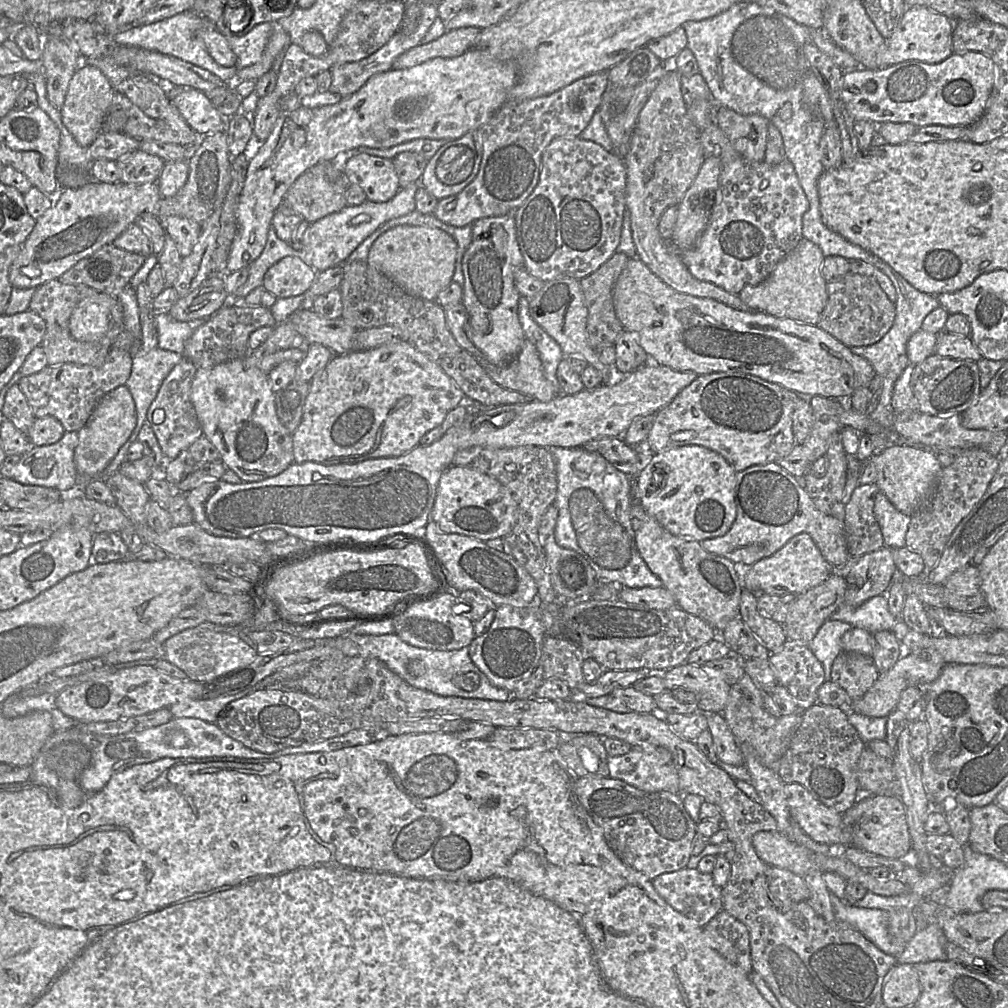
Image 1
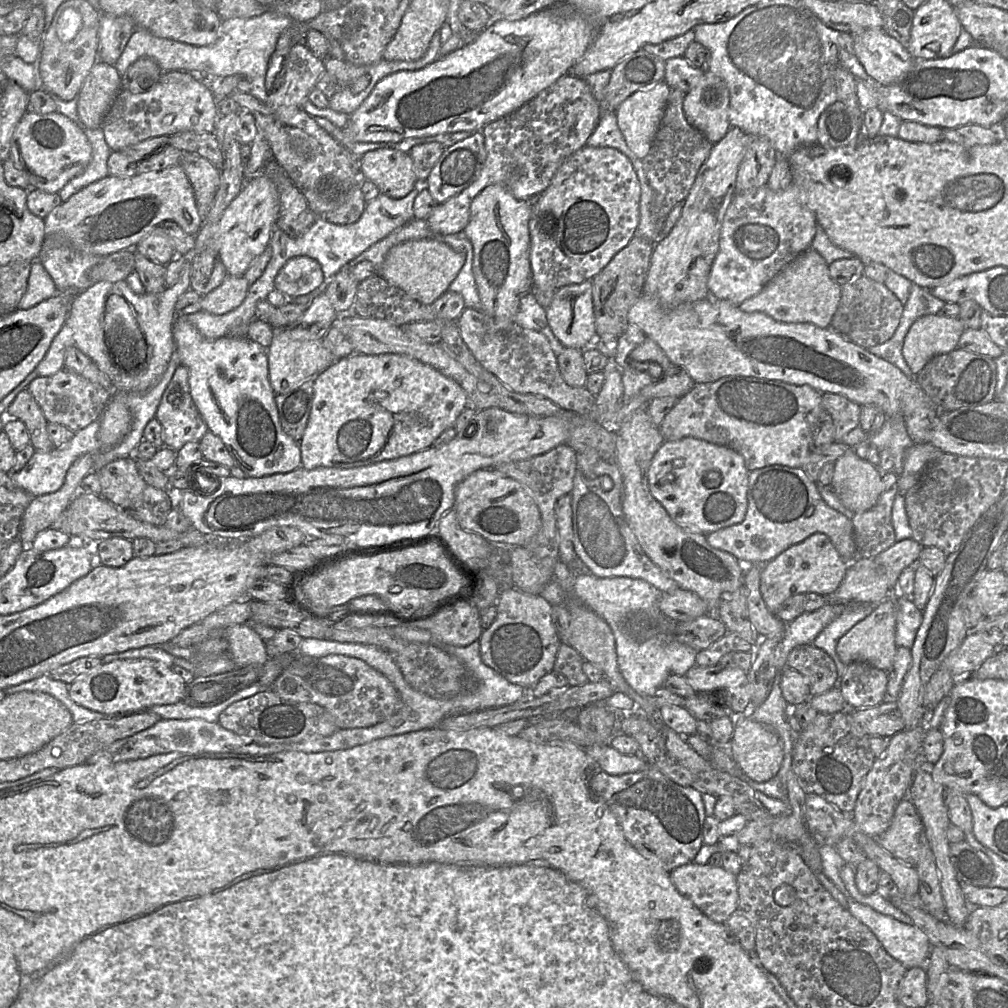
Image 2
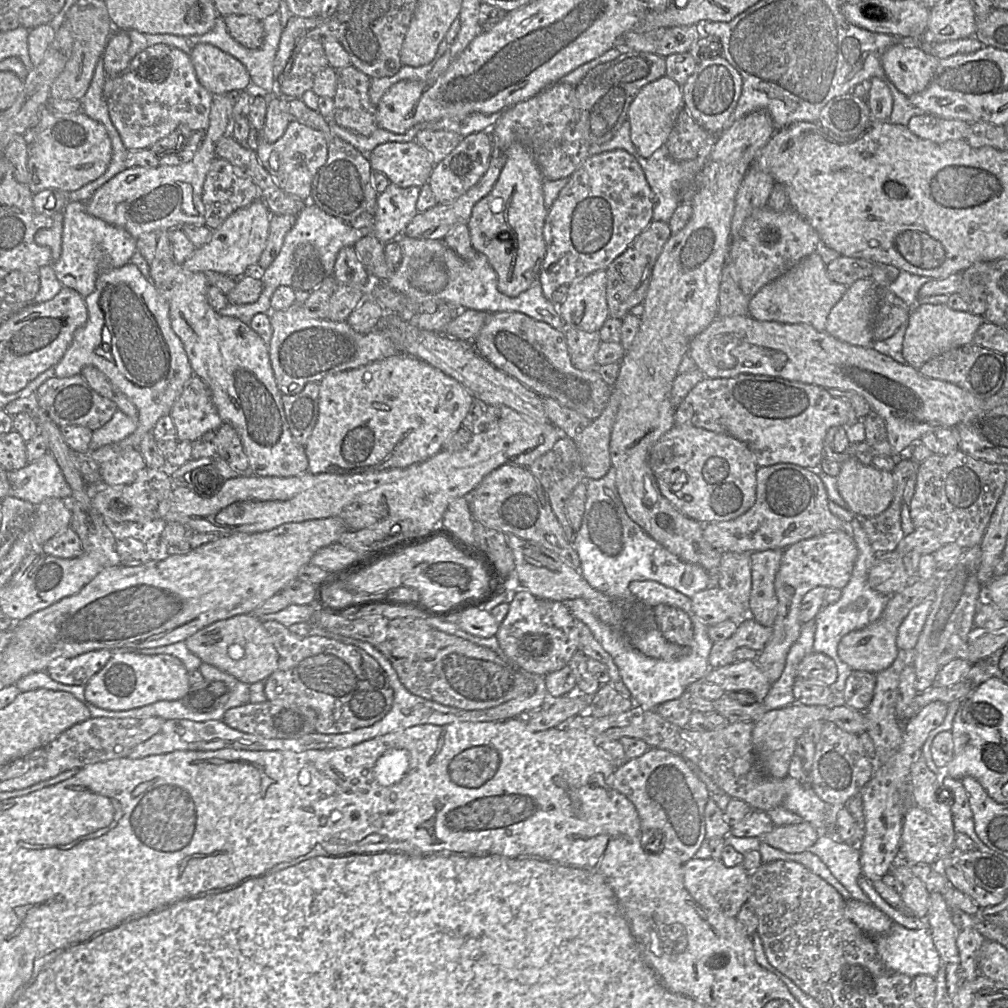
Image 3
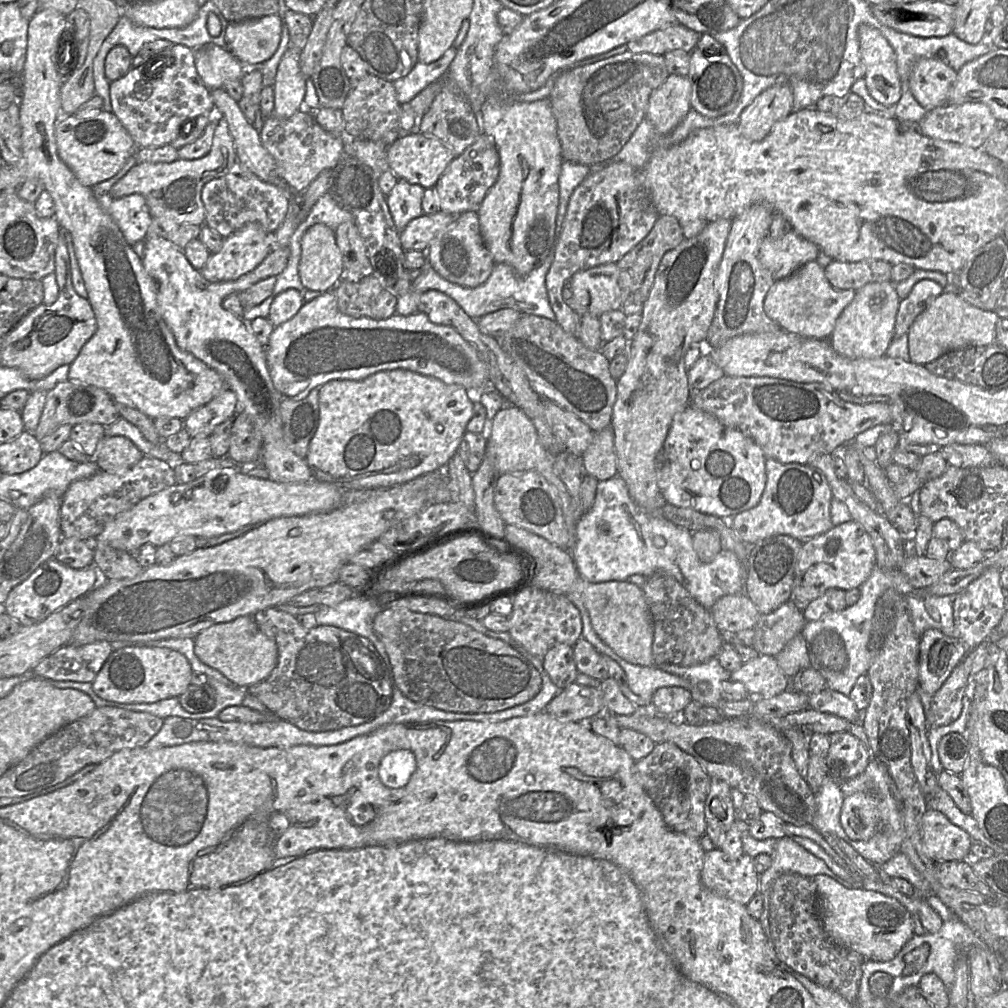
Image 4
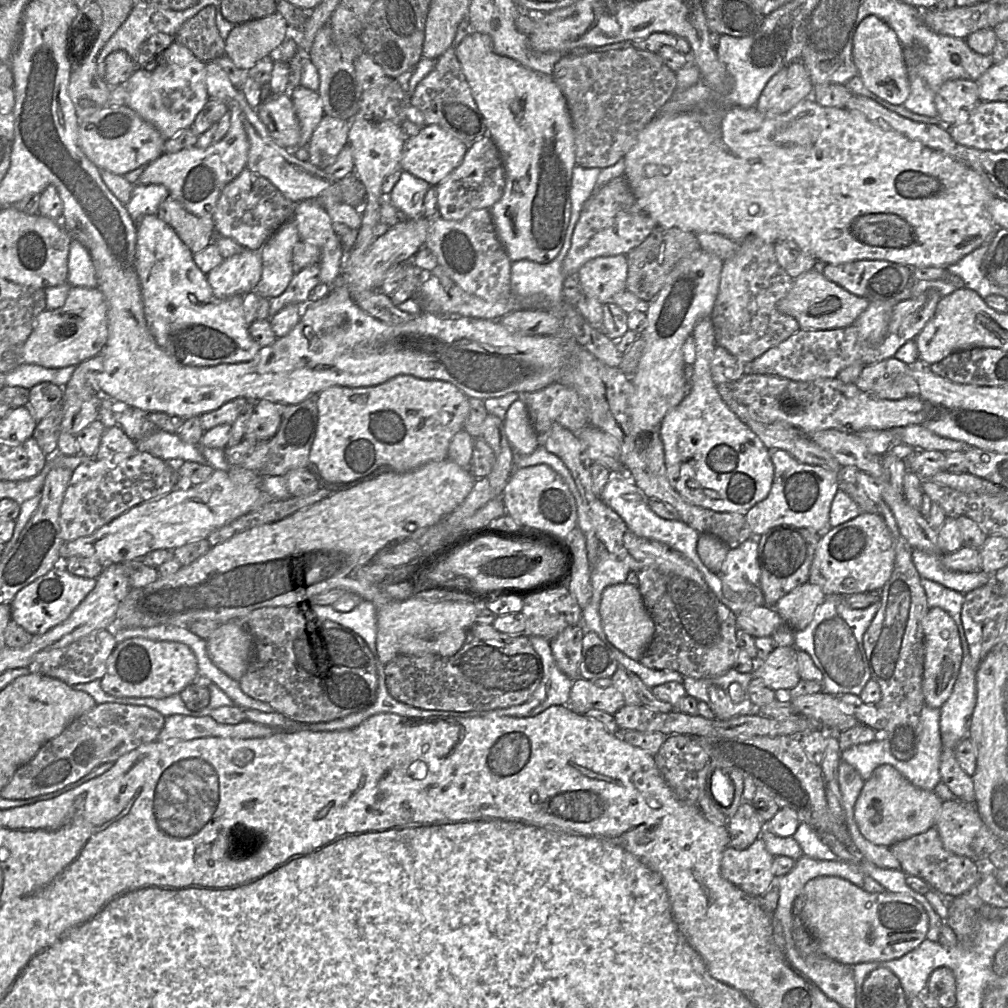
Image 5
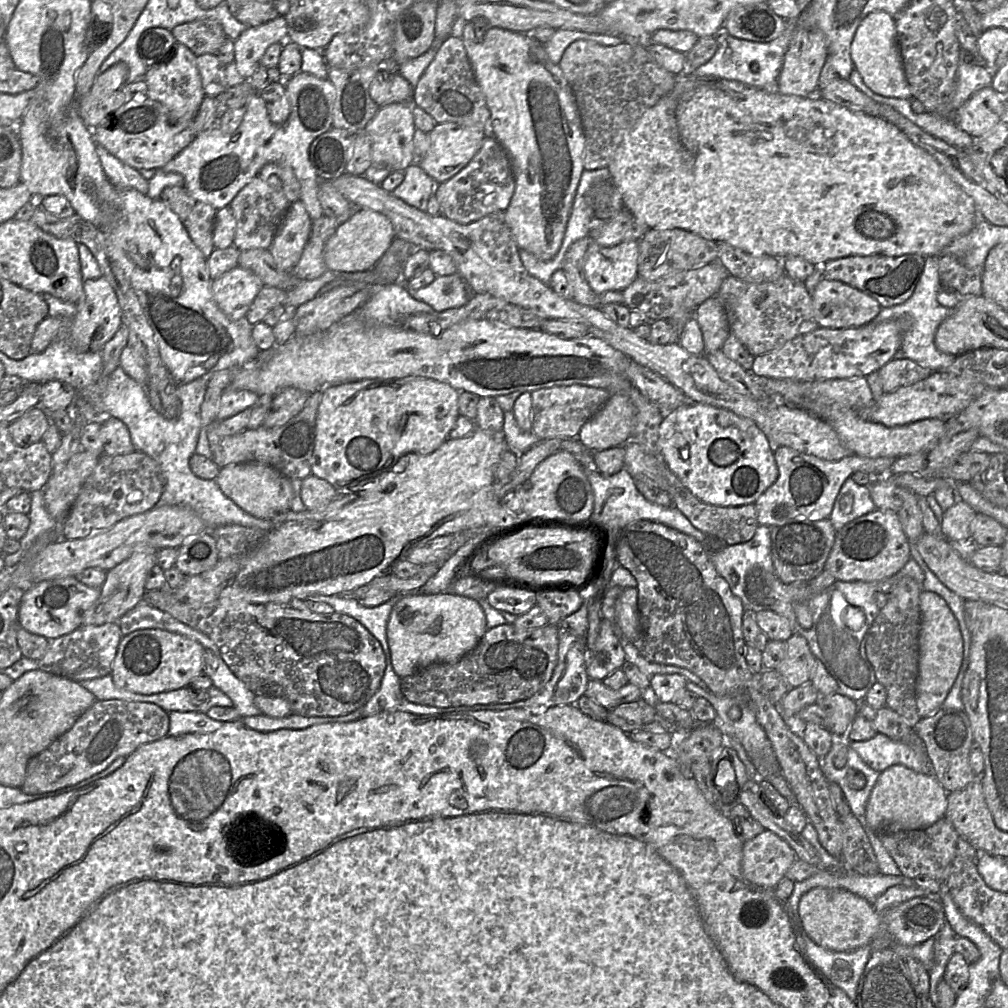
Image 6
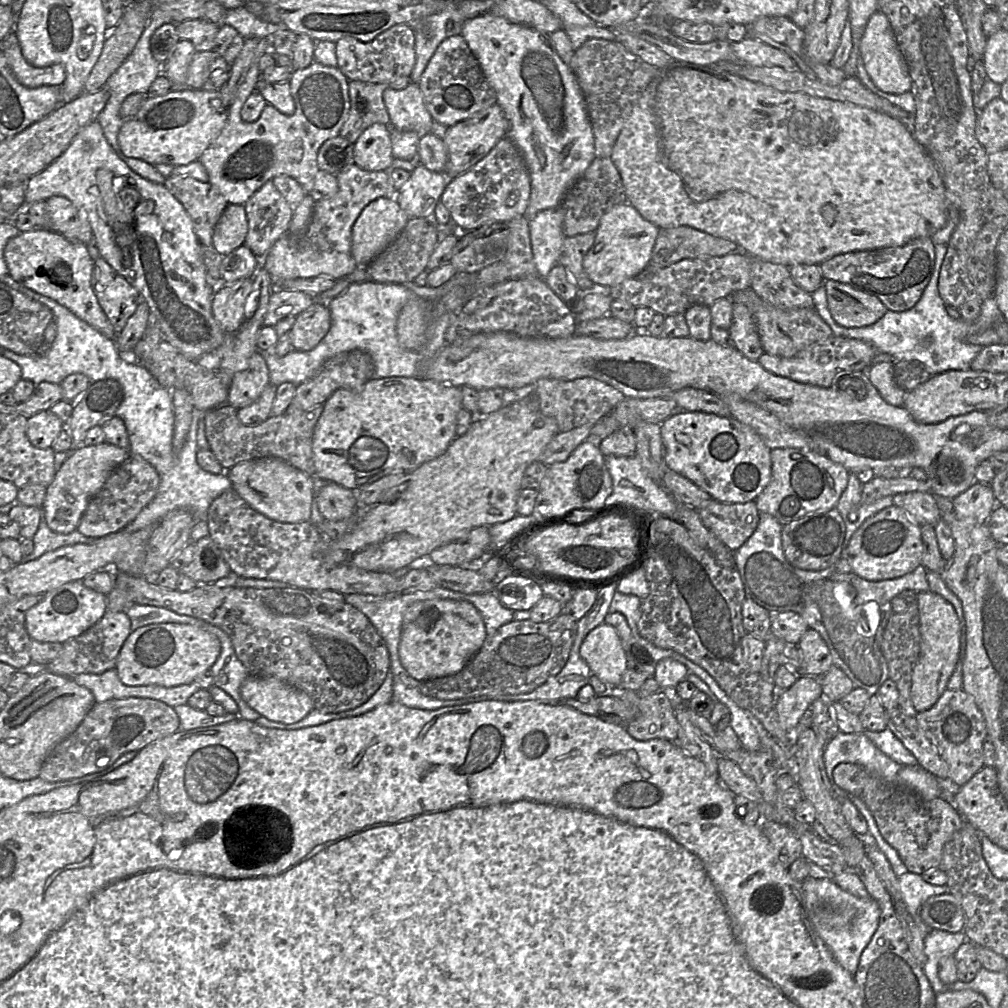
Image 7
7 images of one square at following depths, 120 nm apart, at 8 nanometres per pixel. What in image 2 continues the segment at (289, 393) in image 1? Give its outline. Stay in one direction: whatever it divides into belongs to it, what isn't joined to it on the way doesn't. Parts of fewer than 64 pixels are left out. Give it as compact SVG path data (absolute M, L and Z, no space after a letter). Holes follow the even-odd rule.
M308 379L293 390L275 396L281 426L297 442L308 424L313 394L314 379Z

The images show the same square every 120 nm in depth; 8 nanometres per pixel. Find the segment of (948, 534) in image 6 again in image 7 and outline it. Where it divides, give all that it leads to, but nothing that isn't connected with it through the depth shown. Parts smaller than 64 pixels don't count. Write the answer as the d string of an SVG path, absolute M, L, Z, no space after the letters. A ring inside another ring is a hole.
M974 482L966 491L952 499L952 505L958 517L972 518L978 523L985 523L993 511L995 501L989 484Z

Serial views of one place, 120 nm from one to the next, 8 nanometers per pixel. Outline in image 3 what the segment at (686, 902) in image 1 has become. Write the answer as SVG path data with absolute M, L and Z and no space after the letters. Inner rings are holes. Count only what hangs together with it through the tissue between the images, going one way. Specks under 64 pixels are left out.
M693 857L683 864L683 881L692 898L702 907L735 917L749 897L749 872L742 864L728 867L720 859Z

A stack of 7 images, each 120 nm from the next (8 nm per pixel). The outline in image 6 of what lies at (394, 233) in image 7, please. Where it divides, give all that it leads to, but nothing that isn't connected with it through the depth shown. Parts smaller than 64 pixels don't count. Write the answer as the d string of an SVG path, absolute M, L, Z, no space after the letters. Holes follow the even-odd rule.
M355 209L352 217L340 225L327 240L323 250L324 262L329 270L337 273L370 270L381 259L395 238L393 225L386 216L370 209Z

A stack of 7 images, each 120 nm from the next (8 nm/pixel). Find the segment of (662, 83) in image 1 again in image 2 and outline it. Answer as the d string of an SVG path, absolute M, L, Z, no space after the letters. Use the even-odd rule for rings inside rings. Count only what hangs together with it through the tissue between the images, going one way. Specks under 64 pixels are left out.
M670 88L667 104L648 154L642 158L643 168L653 190L652 212L665 221L671 209L688 196L696 175L707 160L713 144L689 124L683 112L684 93Z

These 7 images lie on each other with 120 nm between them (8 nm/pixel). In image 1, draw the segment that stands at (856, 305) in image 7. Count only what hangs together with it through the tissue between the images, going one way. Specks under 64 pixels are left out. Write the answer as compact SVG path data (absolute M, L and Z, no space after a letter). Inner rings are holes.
M803 237L763 282L755 286L745 286L738 296L753 311L817 325L828 299L827 281L821 272L824 257L816 244Z

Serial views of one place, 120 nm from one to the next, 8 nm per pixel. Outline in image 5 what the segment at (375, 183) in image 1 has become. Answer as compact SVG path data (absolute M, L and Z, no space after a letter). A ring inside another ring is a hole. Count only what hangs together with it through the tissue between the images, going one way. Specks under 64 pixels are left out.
M426 125L418 135L406 138L400 169L426 181L430 186L436 186L462 163L468 147L441 127Z

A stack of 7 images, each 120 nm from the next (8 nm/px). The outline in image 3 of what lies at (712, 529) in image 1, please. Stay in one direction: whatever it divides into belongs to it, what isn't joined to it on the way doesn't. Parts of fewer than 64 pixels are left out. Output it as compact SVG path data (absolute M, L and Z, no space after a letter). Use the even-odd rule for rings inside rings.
M674 425L651 448L649 465L661 494L701 524L733 520L756 501L756 458L746 444L729 435Z

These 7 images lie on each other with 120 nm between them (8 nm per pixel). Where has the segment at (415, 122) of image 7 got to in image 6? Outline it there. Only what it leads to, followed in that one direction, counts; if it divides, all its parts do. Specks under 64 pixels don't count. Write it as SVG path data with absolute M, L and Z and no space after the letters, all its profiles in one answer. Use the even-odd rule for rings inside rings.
M380 71L369 87L372 100L379 106L393 103L411 103L414 87L399 73Z

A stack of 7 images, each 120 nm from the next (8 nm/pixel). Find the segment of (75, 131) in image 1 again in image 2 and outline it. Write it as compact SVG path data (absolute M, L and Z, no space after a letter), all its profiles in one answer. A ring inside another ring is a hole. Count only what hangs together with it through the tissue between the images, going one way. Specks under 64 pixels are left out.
M98 60L86 76L78 94L77 113L82 125L99 128L121 90L121 74L114 66Z

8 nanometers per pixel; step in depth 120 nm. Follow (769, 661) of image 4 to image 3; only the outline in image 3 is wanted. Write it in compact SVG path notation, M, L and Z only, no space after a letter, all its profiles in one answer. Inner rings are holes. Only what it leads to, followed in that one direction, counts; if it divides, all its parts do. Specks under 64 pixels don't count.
M751 660L711 668L704 679L719 685L726 692L750 691L755 697L755 702L763 702L772 686L756 661Z

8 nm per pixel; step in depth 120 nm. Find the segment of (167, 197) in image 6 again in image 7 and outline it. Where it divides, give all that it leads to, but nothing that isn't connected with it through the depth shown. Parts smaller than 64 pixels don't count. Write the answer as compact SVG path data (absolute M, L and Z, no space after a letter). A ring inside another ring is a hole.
M176 174L166 177L164 185L190 216L200 243L211 245L214 227L228 206L219 189L209 181Z

